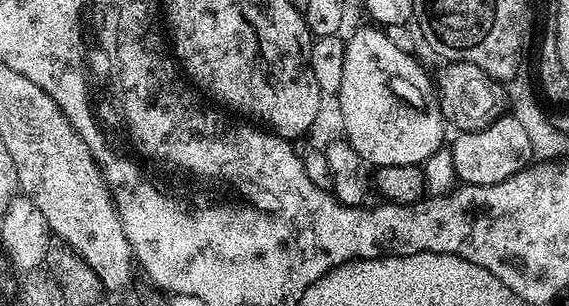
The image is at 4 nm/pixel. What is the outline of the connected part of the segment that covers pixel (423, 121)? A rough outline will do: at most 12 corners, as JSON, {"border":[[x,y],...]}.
{"border":[[381,28],[348,35],[335,102],[370,167],[424,164],[435,82]]}

